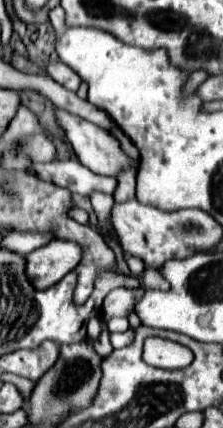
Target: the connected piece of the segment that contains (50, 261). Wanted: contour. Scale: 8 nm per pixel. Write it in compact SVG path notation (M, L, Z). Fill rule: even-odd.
M53 240L25 256L25 274L33 288L45 290L57 284L81 260L81 248L75 242Z

